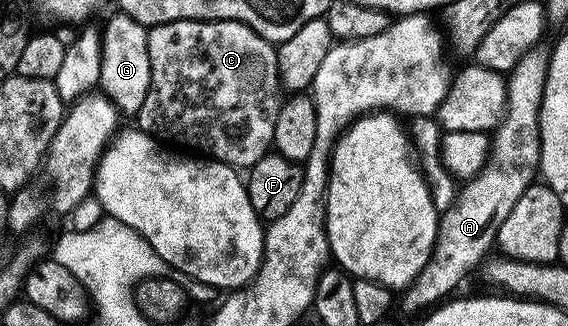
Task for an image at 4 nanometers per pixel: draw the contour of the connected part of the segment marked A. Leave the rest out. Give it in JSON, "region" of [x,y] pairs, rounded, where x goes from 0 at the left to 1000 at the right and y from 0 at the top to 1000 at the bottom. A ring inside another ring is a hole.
{"region":[[[951,147],[928,150],[893,227],[894,319],[887,325],[887,356],[880,362],[863,433],[863,500],[854,503],[812,577],[817,583],[810,607],[783,653],[780,644],[771,678],[768,752],[761,761],[761,798],[710,890],[715,945],[746,948],[752,936],[762,939],[790,914],[792,899],[815,868],[817,847],[861,785],[859,761],[873,752],[873,715],[891,660],[898,660],[898,635],[905,635],[919,586],[945,552],[951,512],[951,319],[958,301],[968,172],[963,147]]]}

